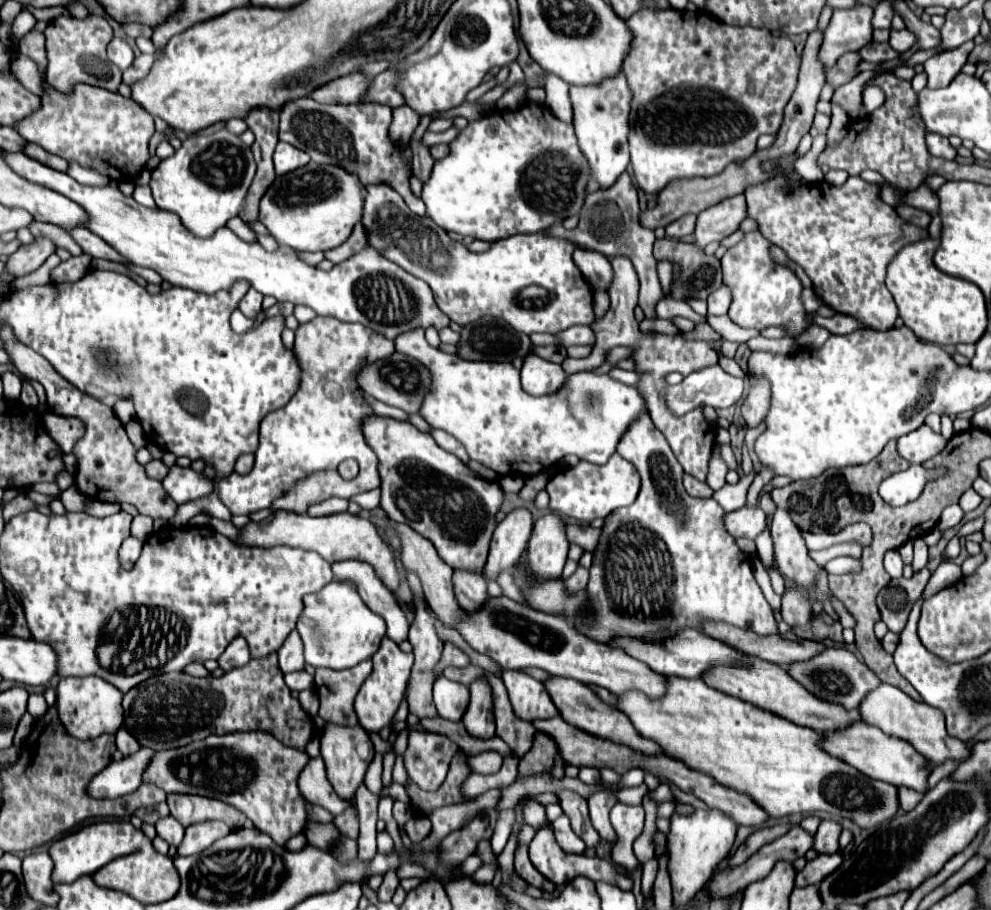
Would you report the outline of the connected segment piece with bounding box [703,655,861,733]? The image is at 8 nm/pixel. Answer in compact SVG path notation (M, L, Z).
M743 655L743 659L749 659L749 671L721 671L721 667L717 667L717 671L709 671L709 675L705 675L703 681L723 693L729 693L731 697L737 697L759 709L771 711L795 725L809 727L819 733L845 729L861 721L861 713L857 709L845 709L839 703L827 703L825 699L819 699L817 695L807 691L801 683L797 683L781 665L765 663L763 659L753 659L747 655Z

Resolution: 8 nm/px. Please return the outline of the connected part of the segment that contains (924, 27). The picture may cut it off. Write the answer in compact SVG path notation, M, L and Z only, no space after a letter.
M895 1L895 11L903 17L907 29L917 37L917 47L919 49L933 49L939 45L939 31L933 25L923 23L913 11L905 5L905 1Z

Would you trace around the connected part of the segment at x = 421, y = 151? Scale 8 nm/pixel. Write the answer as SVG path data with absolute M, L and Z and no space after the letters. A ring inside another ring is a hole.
M413 139L409 143L409 149L413 151L413 175L417 175L421 181L425 181L429 177L431 167L433 167L431 151L421 139Z

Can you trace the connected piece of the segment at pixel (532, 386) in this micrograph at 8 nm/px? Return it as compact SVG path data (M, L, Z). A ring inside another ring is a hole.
M527 355L521 367L521 385L529 395L553 395L565 383L569 375L561 365L541 359L539 355Z

